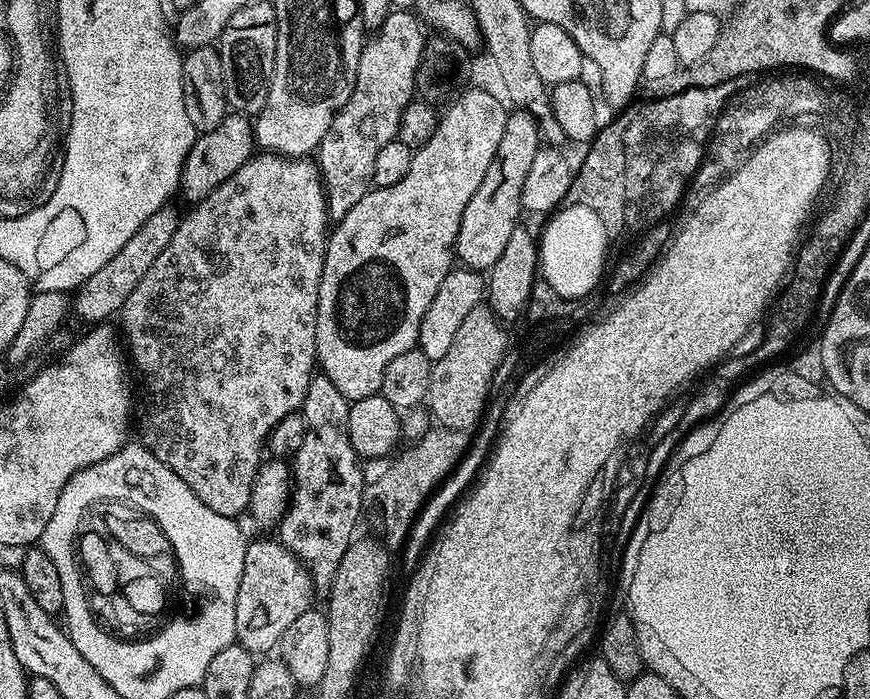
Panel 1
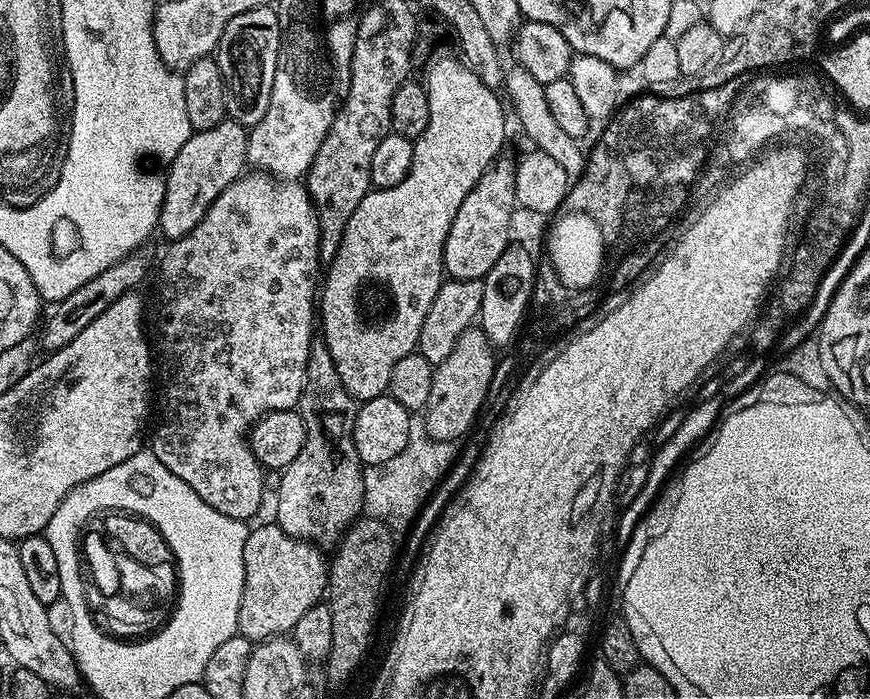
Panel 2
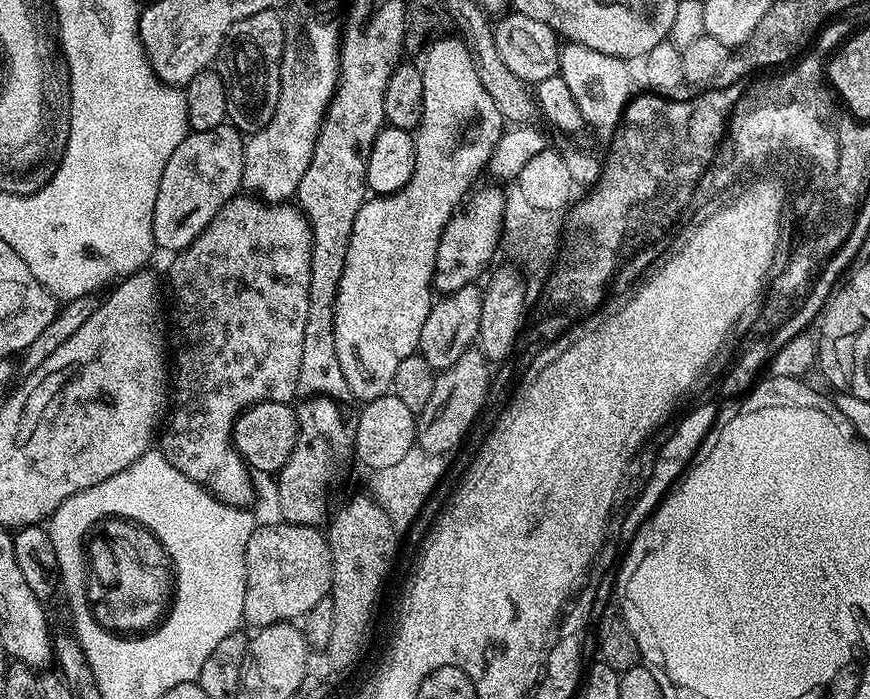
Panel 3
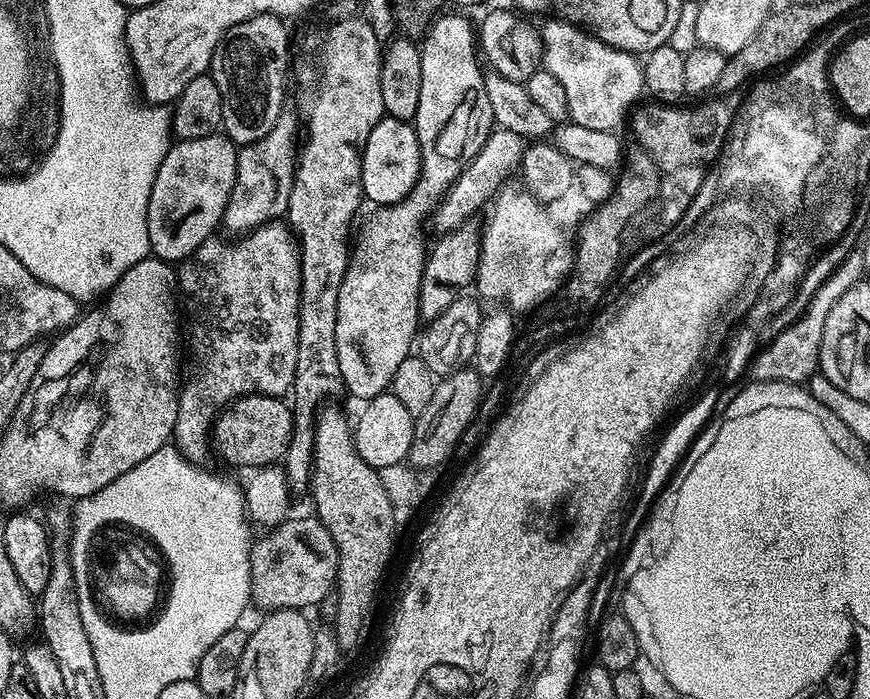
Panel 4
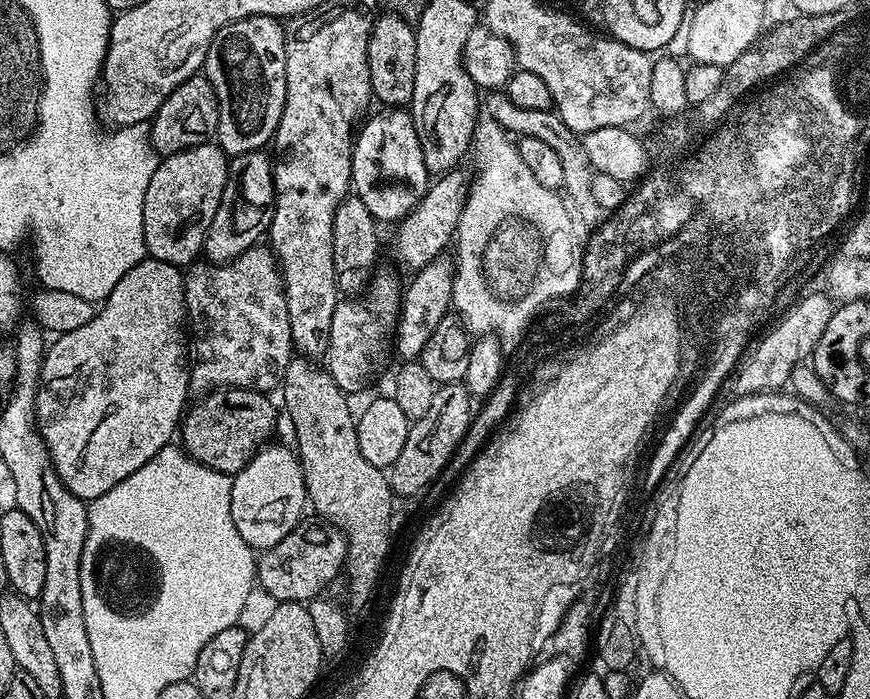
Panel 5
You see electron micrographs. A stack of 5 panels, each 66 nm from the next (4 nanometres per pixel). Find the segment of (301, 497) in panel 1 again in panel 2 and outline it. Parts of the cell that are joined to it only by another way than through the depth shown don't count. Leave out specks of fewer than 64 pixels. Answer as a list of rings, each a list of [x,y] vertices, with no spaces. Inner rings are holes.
[[[313,339],[306,358],[306,378],[298,405],[300,417],[304,419],[306,426],[306,442],[302,446],[298,458],[294,458],[294,462],[290,462],[290,466],[286,466],[279,473],[280,485],[275,485],[274,488],[278,498],[278,514],[275,524],[286,534],[299,540],[305,540],[308,544],[315,544],[321,550],[335,549],[344,533],[348,531],[348,527],[355,523],[364,511],[365,469],[358,458],[356,447],[351,440],[348,440],[347,427],[333,422],[339,414],[346,414],[345,417],[348,418],[354,416],[357,407],[357,401],[353,400],[351,394],[346,390],[346,386],[342,386],[342,378],[338,378],[338,370],[334,370],[334,360],[330,358],[330,350],[324,345],[323,339]]]

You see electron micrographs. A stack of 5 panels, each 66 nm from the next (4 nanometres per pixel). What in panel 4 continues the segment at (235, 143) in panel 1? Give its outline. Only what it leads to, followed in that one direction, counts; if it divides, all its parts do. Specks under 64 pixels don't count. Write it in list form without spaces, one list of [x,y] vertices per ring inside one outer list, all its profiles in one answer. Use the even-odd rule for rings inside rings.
[[[219,131],[202,138],[177,139],[169,147],[166,158],[162,158],[162,166],[158,166],[148,203],[148,247],[153,257],[169,262],[182,262],[207,240],[213,239],[215,232],[212,231],[221,227],[232,187],[236,184],[237,151],[235,142]]]

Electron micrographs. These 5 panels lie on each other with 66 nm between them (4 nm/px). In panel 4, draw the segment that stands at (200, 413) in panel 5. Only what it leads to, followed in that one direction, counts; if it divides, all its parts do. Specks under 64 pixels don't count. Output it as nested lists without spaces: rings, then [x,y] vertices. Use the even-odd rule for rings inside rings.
[[[242,396],[220,409],[210,428],[211,443],[216,443],[216,452],[228,464],[241,464],[247,470],[266,468],[285,459],[289,444],[293,443],[292,412],[283,399],[274,396]]]

